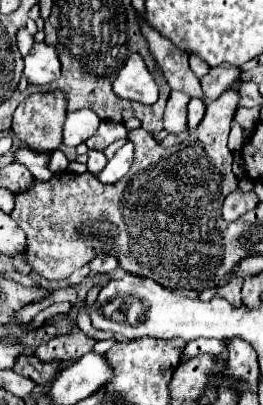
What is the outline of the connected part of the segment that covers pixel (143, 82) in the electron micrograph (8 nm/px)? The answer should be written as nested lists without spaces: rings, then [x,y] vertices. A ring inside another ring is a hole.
[[[133,55],[129,57],[127,65],[119,71],[117,79],[113,81],[113,91],[121,99],[137,101],[137,103],[153,103],[157,101],[157,85],[147,71],[143,57]]]

